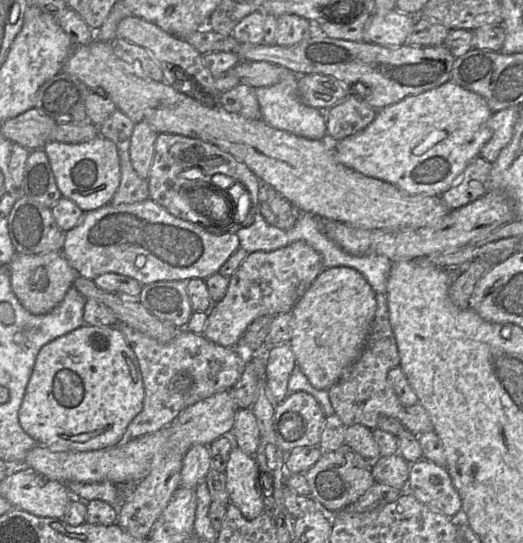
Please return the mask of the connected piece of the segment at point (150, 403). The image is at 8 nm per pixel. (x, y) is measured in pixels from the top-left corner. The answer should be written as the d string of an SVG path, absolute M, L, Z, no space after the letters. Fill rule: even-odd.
M120 324L119 328L137 357L144 385L143 409L129 424L126 439L135 439L166 427L187 407L217 393L229 391L243 373L246 363L244 350L236 347L223 347L208 340L203 334L195 334L186 328L180 329L171 342L160 344L155 339L127 325Z

